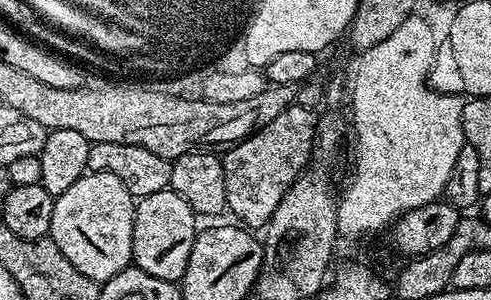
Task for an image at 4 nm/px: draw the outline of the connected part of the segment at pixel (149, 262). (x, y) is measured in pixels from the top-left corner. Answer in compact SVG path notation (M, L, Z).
M169 188L160 192L152 192L152 196L144 196L137 199L134 207L134 227L132 228L132 262L148 276L156 276L160 280L168 280L175 284L181 283L184 272L188 268L188 256L192 256L192 244L196 233L196 215L194 209L176 193Z

